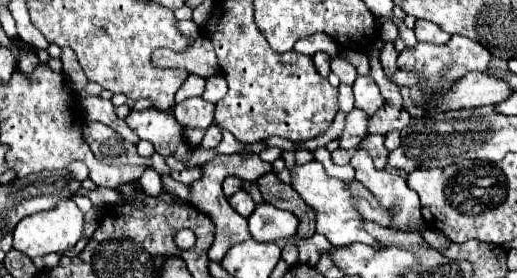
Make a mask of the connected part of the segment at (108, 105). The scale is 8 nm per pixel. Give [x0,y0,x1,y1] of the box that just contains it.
[81,95,137,143]

